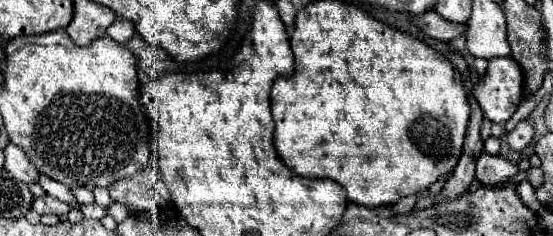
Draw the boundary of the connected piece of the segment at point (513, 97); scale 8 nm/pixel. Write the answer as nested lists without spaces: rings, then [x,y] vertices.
[[[512,57],[490,59],[486,75],[472,93],[486,119],[506,123],[524,99],[524,71]]]

